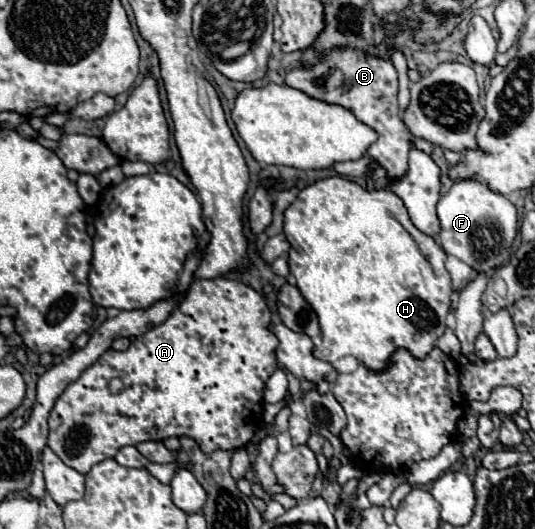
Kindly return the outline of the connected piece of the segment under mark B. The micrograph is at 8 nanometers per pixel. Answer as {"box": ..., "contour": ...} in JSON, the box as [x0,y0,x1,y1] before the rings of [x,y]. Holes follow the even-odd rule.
{"box":[287,51,433,179],"contour":[[[333,51],[333,55],[329,55],[325,63],[317,63],[313,71],[305,71],[303,67],[299,67],[287,73],[287,85],[293,89],[301,89],[307,95],[313,95],[315,99],[343,105],[349,111],[353,111],[357,119],[361,119],[365,125],[373,127],[379,133],[379,139],[369,147],[367,155],[375,157],[389,171],[391,179],[399,179],[407,173],[409,151],[413,147],[425,153],[433,151],[433,145],[425,139],[413,137],[399,117],[397,69],[393,67],[391,61],[367,55],[365,51]],[[383,89],[395,89],[395,91],[383,91]]]}

